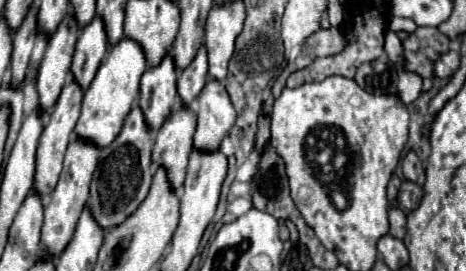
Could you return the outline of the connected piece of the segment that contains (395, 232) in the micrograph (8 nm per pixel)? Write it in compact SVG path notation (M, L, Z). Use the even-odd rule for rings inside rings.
M389 209L389 223L391 223L391 235L397 239L405 237L405 213L401 209Z

